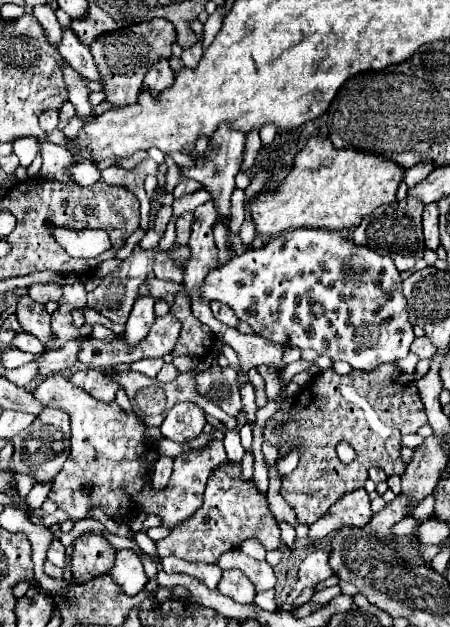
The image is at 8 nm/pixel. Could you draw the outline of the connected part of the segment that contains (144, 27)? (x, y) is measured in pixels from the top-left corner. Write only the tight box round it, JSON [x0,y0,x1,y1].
[90,18,176,106]

